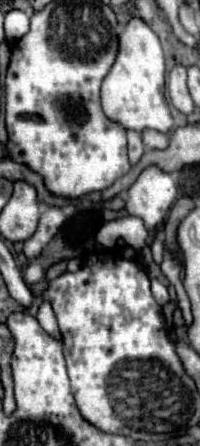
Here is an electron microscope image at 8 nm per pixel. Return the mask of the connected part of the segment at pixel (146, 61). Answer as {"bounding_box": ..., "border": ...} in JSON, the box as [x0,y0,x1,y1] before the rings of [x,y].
{"bounding_box":[101,16,173,134],"border":[[[133,16],[119,34],[119,52],[115,64],[101,86],[101,106],[111,120],[119,122],[127,130],[143,132],[145,128],[153,128],[165,134],[173,128],[171,110],[165,98],[163,48],[157,34],[137,16]]]}

